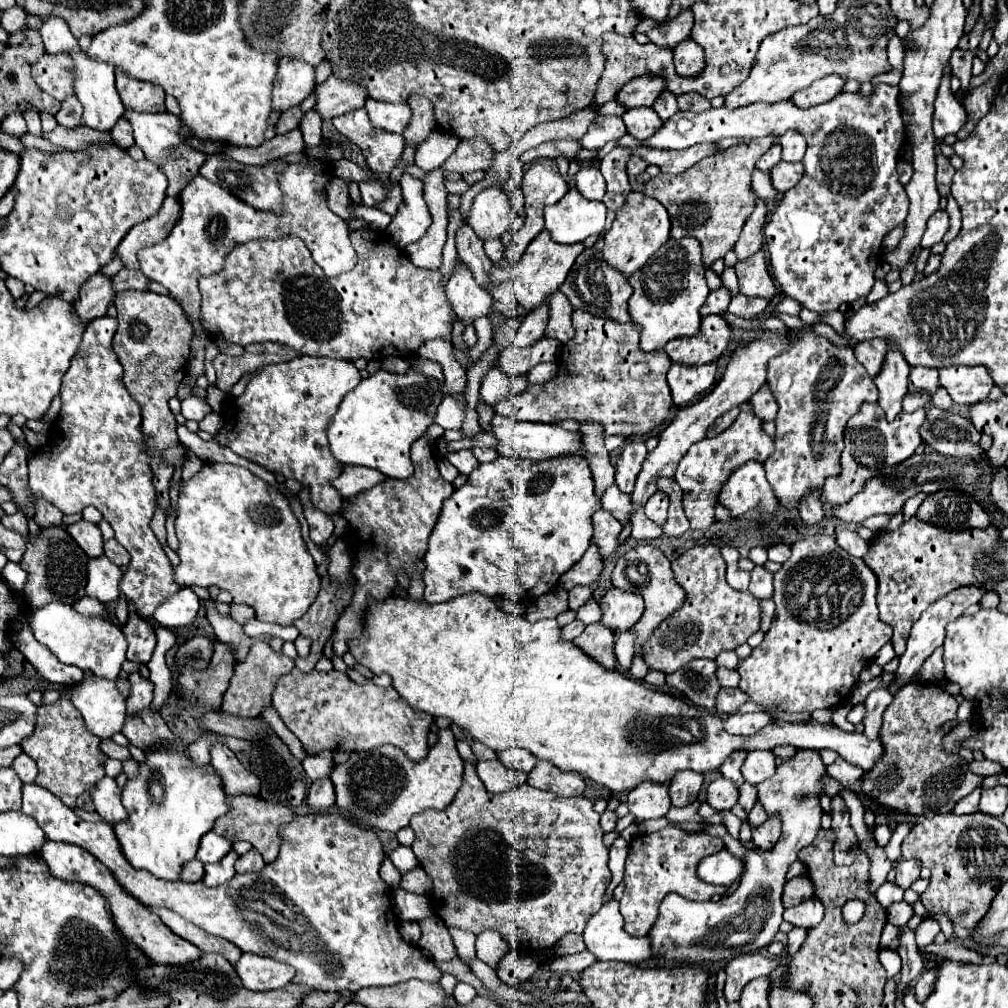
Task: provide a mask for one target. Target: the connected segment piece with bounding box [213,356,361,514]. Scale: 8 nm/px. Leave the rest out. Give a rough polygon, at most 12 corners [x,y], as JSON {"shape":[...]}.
{"shape":[[349,360],[263,366],[227,400],[219,446],[305,484],[335,514],[327,426]]}

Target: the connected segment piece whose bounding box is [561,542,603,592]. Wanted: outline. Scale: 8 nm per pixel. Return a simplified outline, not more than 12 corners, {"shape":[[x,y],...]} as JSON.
{"shape":[[595,544],[569,572],[561,576],[567,592],[591,586],[599,578],[603,560]]}

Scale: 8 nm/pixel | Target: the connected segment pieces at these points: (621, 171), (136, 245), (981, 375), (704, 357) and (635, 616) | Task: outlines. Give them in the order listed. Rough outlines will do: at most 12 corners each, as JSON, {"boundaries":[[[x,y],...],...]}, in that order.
{"boundaries":[[[617,146],[601,160],[603,204],[619,210],[632,190],[625,164],[631,148]],[[177,198],[135,224],[115,254],[125,268],[139,268],[137,252],[167,238],[181,216]],[[983,366],[939,368],[939,384],[961,406],[993,388]],[[715,314],[701,320],[695,338],[677,338],[663,348],[671,362],[715,362],[731,330]],[[611,588],[601,600],[603,626],[627,632],[643,614],[643,598]]]}

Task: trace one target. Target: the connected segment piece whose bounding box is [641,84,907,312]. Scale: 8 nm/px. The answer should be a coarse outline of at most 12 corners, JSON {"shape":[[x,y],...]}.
{"shape":[[899,88],[677,112],[641,146],[807,140],[765,226],[813,312],[865,298],[907,216]]}

